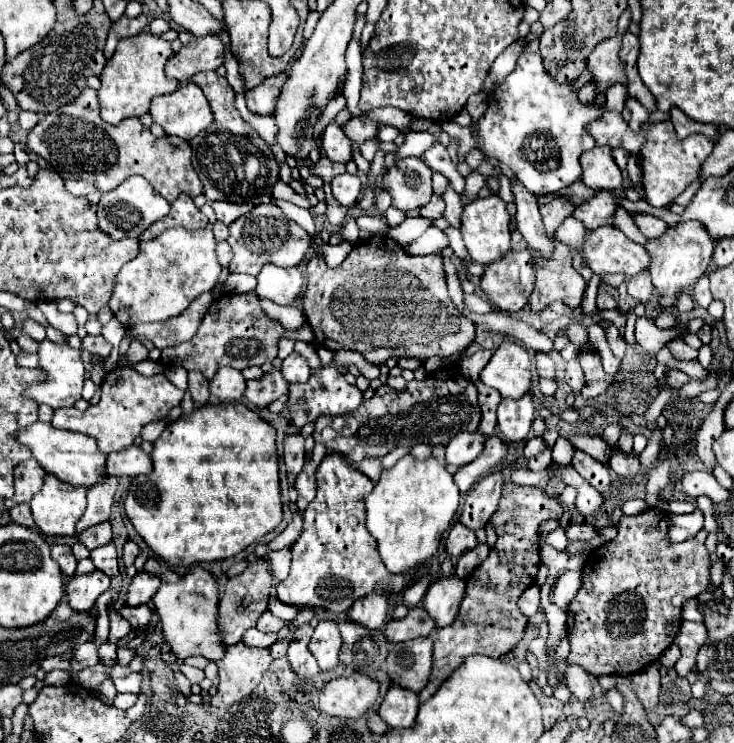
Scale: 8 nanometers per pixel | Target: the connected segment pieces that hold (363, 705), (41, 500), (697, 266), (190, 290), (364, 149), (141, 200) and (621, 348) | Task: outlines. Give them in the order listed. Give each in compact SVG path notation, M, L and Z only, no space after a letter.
M353 673L329 681L319 693L319 709L341 719L359 719L375 705L379 683L367 675Z
M45 475L41 491L37 491L29 503L37 529L53 537L75 535L75 523L87 507L85 493L87 487L71 487L53 475Z
M683 223L679 227L669 227L667 235L663 235L663 239L655 239L655 243L647 241L647 251L651 255L651 277L653 277L653 285L657 289L657 305L659 309L671 309L677 303L677 297L681 291L685 291L687 287L695 285L697 279L707 271L707 265L713 257L713 247L715 241L707 239L707 231L703 231L703 227L699 227L699 223Z
M209 203L200 210L209 216L205 229L189 231L185 227L175 227L163 231L163 235L151 241L139 241L139 255L121 267L113 283L113 295L109 307L119 323L133 327L137 323L167 321L183 313L201 293L211 291L221 275L221 265L215 255L213 223L217 218Z
M375 137L367 139L367 141L361 145L361 155L363 155L367 161L373 161L375 154L377 153L377 149L379 149L377 139L375 139Z
M131 177L125 179L123 185L119 185L115 191L109 191L101 197L97 203L97 227L101 233L109 235L111 239L125 239L125 237L139 237L149 225L163 219L169 213L169 203L147 183L143 177Z
M609 323L609 327L607 327L607 341L609 341L609 347L611 347L613 355L619 357L619 359L623 359L625 349L627 349L627 343L623 341L619 329L617 329L613 323Z

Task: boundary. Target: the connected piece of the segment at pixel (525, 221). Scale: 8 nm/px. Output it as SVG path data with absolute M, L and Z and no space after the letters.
M517 179L515 185L511 187L515 195L515 205L517 205L517 229L527 241L527 247L531 247L539 257L549 259L553 255L553 241L545 233L545 225L539 213L539 205L535 201L535 195L529 193Z

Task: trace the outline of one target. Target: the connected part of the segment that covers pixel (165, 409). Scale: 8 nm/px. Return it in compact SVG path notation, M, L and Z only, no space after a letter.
M117 367L109 371L107 377L103 379L101 399L97 405L89 407L87 411L79 411L75 407L57 409L53 413L51 425L57 429L71 429L71 431L81 431L85 435L91 435L97 441L97 447L105 455L109 455L133 445L143 425L165 419L169 411L181 403L181 399L183 399L183 391L177 389L165 375L159 373L153 377L145 377L133 371L131 367Z

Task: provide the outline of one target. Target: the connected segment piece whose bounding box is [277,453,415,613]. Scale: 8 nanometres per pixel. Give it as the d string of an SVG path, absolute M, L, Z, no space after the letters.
M329 453L321 461L321 465L317 469L317 495L309 503L309 507L305 509L303 533L297 539L297 543L293 545L293 549L291 549L289 577L277 585L279 601L283 601L287 605L311 607L311 609L315 609L315 607L323 607L323 609L333 607L333 611L337 609L341 613L347 613L347 609L351 607L353 601L373 593L375 589L385 587L385 591L389 591L389 593L399 593L399 591L405 589L405 585L409 585L415 571L407 571L403 575L389 573L387 567L383 567L383 561L379 559L375 539L365 529L363 503L365 503L365 497L371 493L371 487L373 487L371 479L367 475L363 475L361 471L355 471L351 465L347 465L341 459L341 455Z

